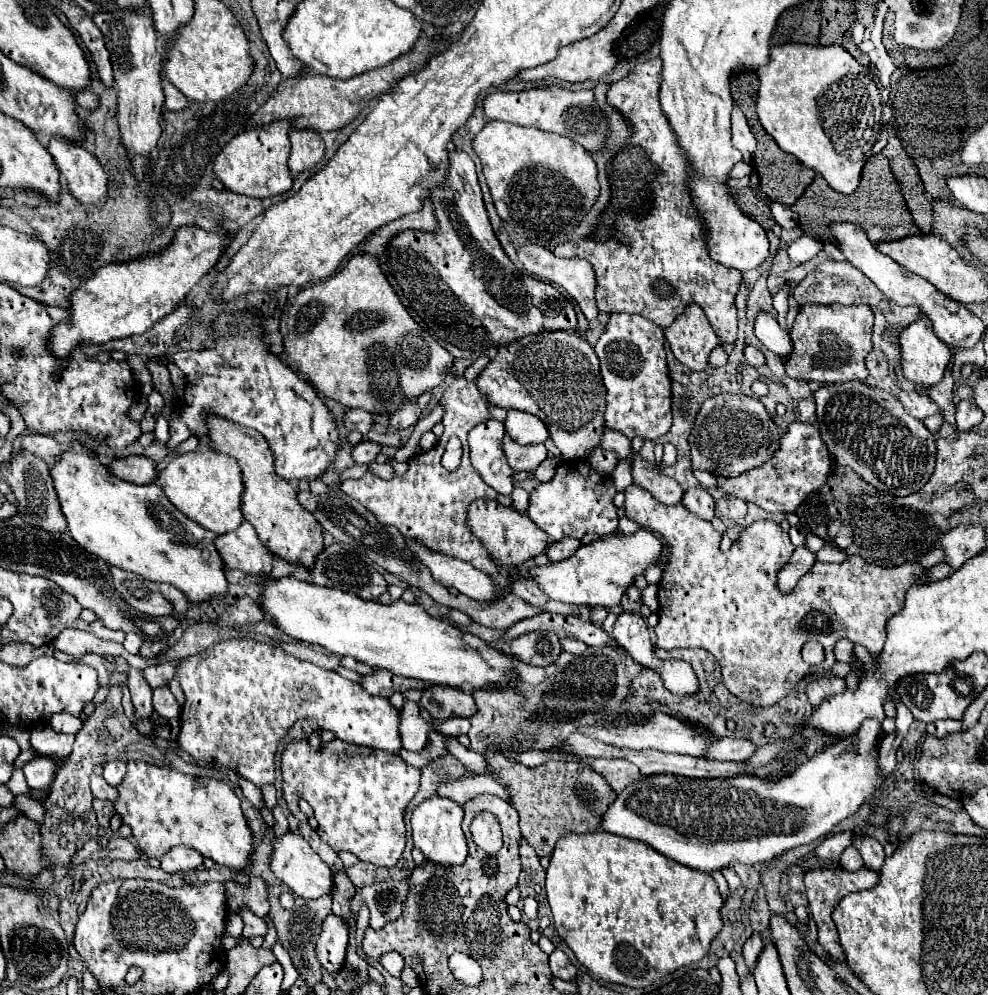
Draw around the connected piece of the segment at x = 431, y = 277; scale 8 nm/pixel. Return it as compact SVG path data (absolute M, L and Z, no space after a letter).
M464 151L450 153L448 177L442 187L436 187L432 191L438 231L402 231L398 237L392 239L388 247L388 277L396 287L400 299L404 301L408 313L436 341L448 345L452 343L454 347L470 351L488 351L514 339L544 331L576 331L578 319L564 291L534 277L520 277L518 281L518 269L508 259L500 241L496 239L480 193L482 191L474 171L474 161Z

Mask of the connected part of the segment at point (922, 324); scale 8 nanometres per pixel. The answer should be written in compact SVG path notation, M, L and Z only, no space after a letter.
M926 317L912 321L898 335L900 367L908 381L926 387L938 383L950 361L950 349L936 335Z

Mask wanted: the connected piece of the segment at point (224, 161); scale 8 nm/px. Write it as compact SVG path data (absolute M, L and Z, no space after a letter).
M278 121L272 125L252 125L238 133L216 157L214 173L226 189L246 197L274 197L292 187L292 173L288 169L288 135L292 125Z

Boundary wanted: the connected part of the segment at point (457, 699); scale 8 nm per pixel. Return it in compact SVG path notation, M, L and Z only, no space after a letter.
M432 685L422 691L418 701L434 719L450 717L472 717L476 713L476 703L470 693L464 693L454 687Z

